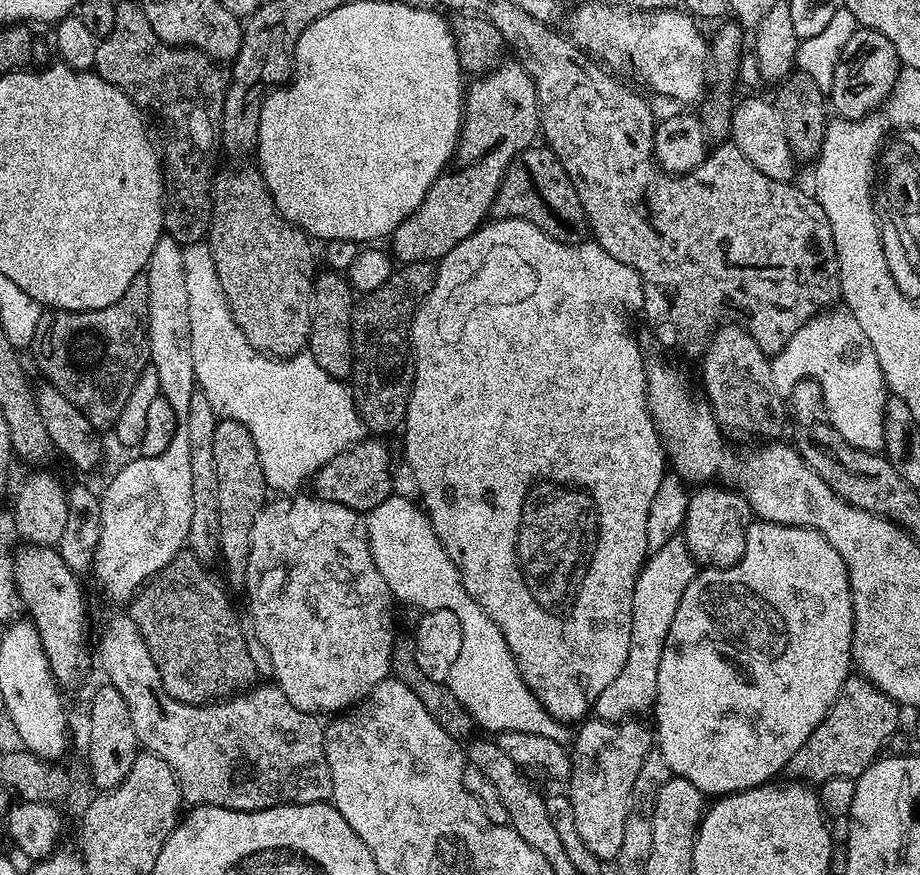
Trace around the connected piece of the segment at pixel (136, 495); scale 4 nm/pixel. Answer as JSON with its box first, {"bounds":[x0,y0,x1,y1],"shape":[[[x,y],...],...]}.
{"bounds":[90,427,190,602],"shape":[[[177,427],[175,438],[162,454],[135,459],[122,465],[102,491],[102,534],[90,569],[105,594],[123,602],[131,601],[181,552],[190,530],[190,446],[184,427]]]}

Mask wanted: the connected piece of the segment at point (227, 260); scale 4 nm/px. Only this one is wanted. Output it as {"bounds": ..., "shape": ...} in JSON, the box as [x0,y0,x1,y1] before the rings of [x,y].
{"bounds":[206,167,317,358],"shape":[[[255,167],[228,168],[225,172],[215,173],[212,181],[212,225],[208,227],[206,243],[210,246],[218,282],[222,282],[222,294],[226,294],[228,309],[250,346],[273,358],[301,355],[310,338],[312,282],[317,268],[312,261],[309,237],[276,209],[268,187]]]}

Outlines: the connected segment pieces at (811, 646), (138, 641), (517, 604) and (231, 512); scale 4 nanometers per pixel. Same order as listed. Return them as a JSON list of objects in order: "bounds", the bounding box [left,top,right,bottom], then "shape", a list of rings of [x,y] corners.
[{"bounds":[654,519,853,798],"shape":[[[753,519],[746,530],[746,550],[742,558],[729,568],[709,568],[697,571],[690,586],[686,586],[686,594],[682,594],[682,602],[678,602],[678,610],[674,613],[674,622],[670,622],[670,634],[666,634],[666,646],[662,646],[662,662],[658,662],[658,690],[656,691],[656,728],[654,724],[654,740],[662,758],[666,758],[666,766],[672,776],[680,776],[690,781],[698,790],[712,798],[729,796],[731,792],[744,792],[748,788],[758,788],[767,784],[779,772],[787,769],[790,758],[802,750],[806,738],[814,734],[832,708],[833,702],[840,697],[844,683],[853,671],[852,662],[852,591],[846,574],[846,566],[842,562],[842,554],[826,542],[823,532],[813,528],[799,528],[775,524],[769,520]]]},{"bounds":[100,614,332,812],"shape":[[[127,614],[112,616],[105,622],[104,629],[100,632],[100,664],[104,667],[105,674],[108,675],[105,676],[107,683],[113,684],[118,690],[118,694],[122,694],[122,698],[126,698],[126,706],[130,710],[130,722],[134,722],[137,745],[143,751],[152,752],[158,758],[162,758],[166,762],[166,766],[170,766],[170,770],[176,775],[176,781],[180,787],[180,799],[185,805],[205,804],[206,806],[222,806],[239,812],[257,812],[283,804],[322,804],[331,801],[332,775],[330,774],[330,766],[326,762],[326,750],[324,749],[325,725],[319,724],[316,721],[319,719],[313,713],[298,710],[298,706],[294,706],[294,702],[290,702],[290,698],[286,698],[286,694],[282,694],[279,684],[260,682],[247,690],[241,690],[225,699],[207,704],[178,702],[174,698],[170,698],[170,694],[166,694],[166,690],[162,686],[162,678],[158,674],[158,666],[154,666],[154,658],[150,658],[150,650],[142,638],[138,626],[134,626],[131,616]]]},{"bounds":[402,219,666,726],"shape":[[[493,219],[493,220],[492,220],[492,221],[491,221],[491,222],[485,222],[485,223],[483,223],[483,224],[481,224],[481,225],[480,225],[480,227],[479,227],[479,228],[477,228],[477,229],[476,229],[476,232],[475,232],[475,233],[474,233],[474,234],[470,234],[470,238],[466,238],[466,239],[465,239],[465,240],[463,240],[463,241],[462,241],[462,242],[458,242],[458,246],[454,246],[454,250],[450,250],[450,254],[446,254],[446,255],[445,255],[445,256],[443,256],[443,258],[442,258],[442,259],[441,259],[441,260],[439,260],[439,262],[438,262],[438,267],[437,267],[437,269],[436,269],[436,281],[435,281],[435,282],[434,282],[434,286],[433,286],[433,287],[432,287],[432,288],[431,288],[431,289],[430,289],[430,291],[428,291],[428,294],[427,294],[427,296],[425,296],[425,298],[424,298],[424,301],[423,301],[423,302],[421,302],[421,303],[420,303],[420,307],[419,307],[419,308],[417,308],[417,309],[416,309],[416,311],[415,311],[415,312],[413,312],[413,313],[412,313],[412,323],[411,323],[411,325],[410,325],[410,348],[411,348],[411,351],[412,351],[412,352],[413,352],[413,353],[414,353],[414,367],[415,367],[415,370],[416,370],[416,377],[415,377],[415,378],[414,378],[414,382],[413,382],[413,383],[412,383],[412,393],[411,393],[411,394],[410,394],[410,395],[408,395],[408,409],[407,409],[407,410],[406,410],[406,414],[405,414],[405,415],[404,415],[404,423],[403,423],[403,425],[402,425],[402,433],[403,433],[403,432],[404,432],[404,460],[403,460],[403,463],[404,463],[404,464],[405,464],[405,465],[406,465],[406,466],[407,466],[407,467],[408,467],[408,468],[409,468],[409,469],[410,469],[410,471],[411,471],[411,472],[412,472],[412,473],[413,473],[413,474],[414,474],[414,482],[418,482],[418,490],[419,490],[419,491],[420,491],[420,494],[419,494],[419,497],[418,497],[418,500],[419,500],[419,503],[420,503],[420,504],[421,504],[421,505],[422,505],[422,507],[423,507],[423,509],[424,509],[424,511],[425,511],[425,512],[427,512],[427,514],[428,514],[428,521],[430,521],[430,522],[431,522],[431,523],[432,523],[432,525],[433,525],[433,526],[434,526],[434,530],[435,530],[435,531],[436,531],[436,533],[437,533],[437,534],[438,534],[438,538],[439,538],[439,539],[440,539],[440,541],[441,541],[441,542],[442,542],[442,546],[443,546],[443,547],[444,547],[444,549],[445,549],[445,550],[446,550],[446,554],[450,554],[450,562],[454,562],[454,566],[455,566],[455,567],[456,567],[456,568],[457,568],[457,569],[458,569],[458,571],[459,571],[459,572],[460,572],[460,577],[461,577],[461,578],[462,578],[462,582],[463,582],[463,583],[464,583],[464,585],[465,585],[465,586],[466,586],[466,590],[467,590],[467,591],[468,591],[468,593],[470,593],[470,594],[471,594],[471,596],[473,596],[473,598],[474,598],[474,599],[475,599],[475,600],[476,600],[476,601],[477,601],[477,602],[478,602],[478,606],[482,606],[482,610],[486,610],[486,614],[487,614],[487,615],[488,615],[488,616],[489,616],[489,617],[490,617],[490,619],[492,619],[492,621],[493,621],[493,622],[494,622],[494,626],[498,626],[498,630],[502,630],[502,638],[506,638],[506,646],[507,646],[507,647],[508,647],[508,649],[509,649],[509,650],[510,650],[510,654],[511,654],[511,655],[512,655],[512,657],[513,657],[513,658],[514,658],[514,662],[515,662],[515,663],[516,663],[516,665],[517,665],[517,666],[518,666],[518,670],[519,670],[519,671],[520,671],[520,677],[522,677],[522,679],[524,679],[524,681],[525,681],[525,682],[526,682],[526,686],[527,686],[527,687],[528,687],[528,688],[529,688],[529,690],[531,690],[531,692],[533,692],[533,693],[534,693],[534,695],[536,695],[536,697],[537,697],[537,698],[538,698],[538,702],[542,702],[542,706],[543,706],[543,707],[544,707],[544,708],[545,708],[545,709],[546,709],[546,710],[547,710],[547,712],[548,712],[548,713],[550,713],[550,715],[552,715],[552,716],[553,716],[553,717],[554,717],[554,719],[556,719],[556,720],[560,720],[560,721],[562,721],[562,723],[564,723],[564,724],[566,724],[566,725],[569,725],[569,726],[572,726],[572,725],[575,725],[575,724],[576,724],[576,723],[577,723],[577,722],[580,722],[580,721],[583,721],[583,720],[584,720],[584,719],[585,719],[585,717],[587,717],[587,716],[588,716],[588,715],[589,715],[589,713],[591,713],[591,712],[592,712],[592,711],[593,711],[593,709],[595,709],[595,706],[596,706],[596,699],[597,699],[597,698],[598,698],[598,694],[602,694],[602,690],[606,690],[606,686],[610,686],[610,682],[614,682],[614,678],[618,678],[618,674],[619,674],[619,672],[621,672],[621,671],[622,671],[622,666],[626,666],[626,654],[630,654],[630,630],[629,630],[629,629],[628,629],[628,628],[629,628],[629,627],[630,627],[630,626],[631,626],[631,625],[632,625],[632,603],[633,603],[633,602],[634,602],[634,586],[635,586],[635,585],[636,585],[636,579],[637,579],[637,578],[638,578],[638,574],[639,574],[639,573],[640,573],[640,572],[641,572],[641,570],[642,570],[642,569],[644,569],[644,561],[645,561],[645,560],[647,560],[647,559],[648,559],[648,557],[649,557],[649,555],[650,555],[650,549],[649,549],[649,547],[648,547],[648,543],[647,543],[647,542],[646,542],[646,514],[650,514],[650,502],[654,502],[654,494],[658,494],[658,486],[659,486],[659,485],[660,485],[660,483],[661,483],[661,482],[662,482],[662,478],[663,478],[663,477],[664,477],[664,474],[665,474],[665,471],[666,471],[666,453],[665,453],[665,450],[664,450],[664,445],[663,445],[663,443],[662,443],[662,441],[661,441],[661,438],[660,438],[660,433],[659,433],[659,432],[657,432],[657,430],[656,430],[656,423],[655,423],[655,422],[654,422],[654,421],[652,421],[652,412],[651,412],[651,410],[649,410],[649,408],[648,408],[648,394],[647,394],[647,391],[648,391],[648,374],[647,374],[647,371],[646,371],[646,359],[645,359],[645,360],[644,360],[644,356],[643,356],[643,354],[642,354],[642,353],[640,353],[640,348],[639,348],[639,346],[638,346],[638,345],[636,345],[636,340],[635,340],[635,338],[634,338],[634,337],[632,337],[632,336],[631,336],[631,334],[630,334],[630,333],[628,333],[628,324],[627,324],[627,322],[626,322],[626,321],[624,321],[624,315],[626,315],[626,314],[627,314],[627,312],[637,312],[637,313],[639,313],[639,312],[640,312],[640,311],[641,311],[641,309],[643,309],[643,306],[644,306],[644,283],[643,283],[643,282],[641,282],[641,280],[640,280],[640,275],[638,275],[638,274],[637,274],[637,272],[636,272],[636,271],[634,271],[634,270],[633,270],[633,268],[631,268],[631,267],[630,267],[630,266],[626,266],[626,262],[618,262],[618,258],[614,258],[614,257],[613,257],[613,256],[612,256],[612,255],[611,255],[611,254],[610,254],[610,253],[608,253],[608,252],[607,252],[607,251],[606,251],[606,250],[605,250],[605,249],[604,249],[604,248],[602,248],[602,247],[600,247],[600,245],[599,245],[599,244],[597,244],[597,243],[595,243],[595,242],[589,242],[589,244],[580,244],[580,243],[581,243],[581,242],[565,242],[565,241],[562,241],[562,240],[555,240],[555,238],[554,238],[554,237],[553,237],[553,236],[548,236],[548,235],[546,235],[546,234],[545,234],[545,233],[544,233],[544,232],[543,232],[543,231],[542,231],[542,230],[538,230],[538,226],[534,226],[534,225],[533,225],[533,224],[531,224],[531,223],[530,223],[530,222],[526,222],[526,221],[525,221],[525,220],[497,220],[497,219]]]},{"bounds":[214,419,270,586],"shape":[[[221,419],[214,430],[214,471],[218,473],[218,526],[220,556],[236,586],[243,585],[246,560],[251,542],[248,533],[254,530],[254,518],[264,509],[270,481],[258,458],[252,432],[242,422]]]}]

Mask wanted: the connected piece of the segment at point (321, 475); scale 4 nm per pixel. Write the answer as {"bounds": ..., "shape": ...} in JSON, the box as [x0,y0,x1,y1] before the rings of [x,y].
{"bounds":[315,438,394,514],"shape":[[[365,438],[342,454],[330,458],[330,462],[326,462],[322,467],[315,469],[315,495],[322,500],[338,502],[342,506],[353,508],[361,514],[371,512],[374,506],[378,506],[387,496],[393,495],[392,470],[394,461],[388,457],[387,450],[376,440],[379,439]]]}

